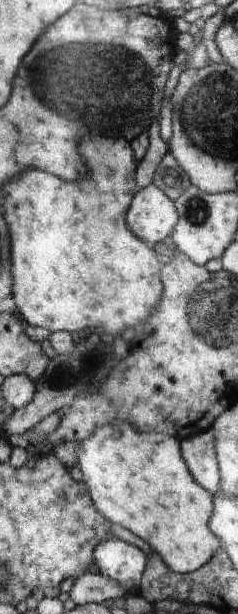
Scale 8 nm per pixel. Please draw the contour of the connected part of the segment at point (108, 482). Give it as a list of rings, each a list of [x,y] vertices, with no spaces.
[[[112,420],[98,426],[90,438],[79,443],[77,466],[84,475],[95,508],[103,517],[146,540],[162,556],[166,566],[176,573],[192,573],[215,556],[222,545],[209,528],[214,498],[190,476],[182,458],[180,440],[166,434],[140,432],[126,422]]]

